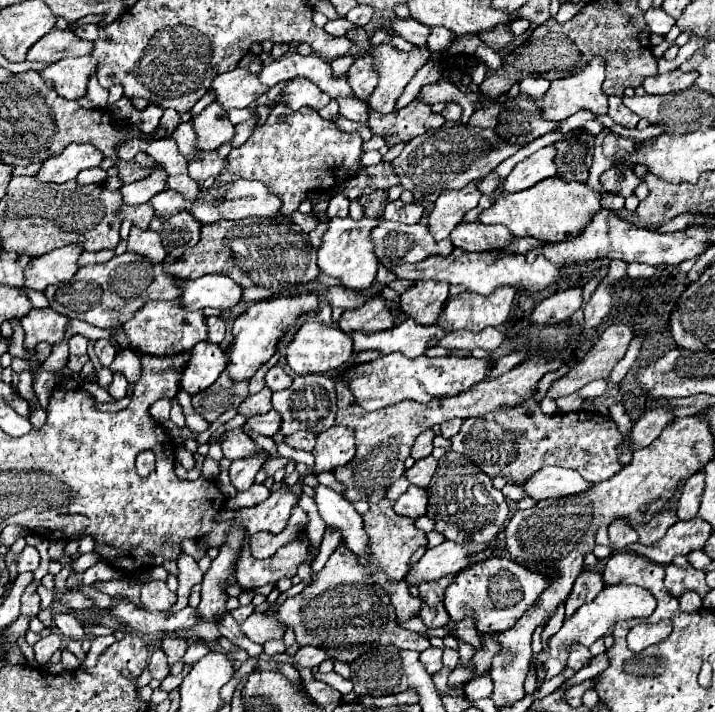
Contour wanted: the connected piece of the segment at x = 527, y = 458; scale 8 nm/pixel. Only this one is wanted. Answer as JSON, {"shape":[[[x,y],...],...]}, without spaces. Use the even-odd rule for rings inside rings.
{"shape":[[[534,398],[524,402],[524,406],[516,406],[514,410],[498,410],[464,420],[458,434],[454,434],[450,440],[452,450],[466,456],[484,474],[488,474],[490,478],[502,476],[508,484],[518,486],[522,486],[534,472],[538,472],[546,464],[572,468],[592,484],[608,480],[624,468],[618,462],[616,452],[624,436],[614,420],[586,410],[570,414],[556,412],[552,416],[546,416],[542,414],[540,404]]]}

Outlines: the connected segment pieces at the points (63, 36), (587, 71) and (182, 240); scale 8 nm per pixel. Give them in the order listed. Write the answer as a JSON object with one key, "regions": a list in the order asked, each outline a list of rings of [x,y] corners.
{"regions":[[[[52,30],[28,50],[26,60],[56,62],[65,57],[80,57],[90,52],[92,44],[76,38],[70,30]]],[[[596,54],[586,62],[586,66],[578,74],[554,80],[550,84],[550,90],[542,98],[544,118],[554,120],[554,122],[562,122],[568,116],[576,114],[578,110],[590,110],[592,114],[608,114],[608,96],[604,96],[604,92],[602,92],[602,82],[606,78],[604,70],[606,70],[606,60]]],[[[180,212],[180,214],[170,216],[168,222],[154,218],[150,228],[162,236],[162,246],[168,254],[182,256],[188,248],[198,244],[202,224],[198,220],[192,222],[190,212]]]]}

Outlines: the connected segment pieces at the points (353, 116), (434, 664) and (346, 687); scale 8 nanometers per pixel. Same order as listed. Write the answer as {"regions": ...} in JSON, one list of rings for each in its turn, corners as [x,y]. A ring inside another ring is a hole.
{"regions":[[[[348,96],[348,98],[336,98],[338,104],[340,104],[340,114],[352,122],[360,122],[360,124],[366,124],[368,120],[368,106],[366,102],[360,102],[358,98],[354,96]]],[[[430,646],[430,648],[420,654],[419,659],[421,662],[424,662],[424,666],[426,666],[429,674],[434,674],[434,672],[438,672],[442,668],[442,650],[440,648]]],[[[316,672],[314,678],[326,682],[326,684],[332,686],[334,690],[338,690],[340,694],[348,694],[348,692],[352,692],[352,682],[346,680],[346,678],[342,678],[342,676],[336,674],[336,672],[328,672],[328,674],[320,674],[320,672]]]]}

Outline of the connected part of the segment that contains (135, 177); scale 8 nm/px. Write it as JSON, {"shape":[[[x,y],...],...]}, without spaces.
{"shape":[[[120,160],[120,162],[116,164],[116,168],[120,170],[120,180],[122,180],[124,184],[138,182],[138,180],[142,180],[142,178],[146,178],[146,176],[150,174],[150,170],[140,170],[134,160],[132,160],[132,162],[122,162],[122,160]]]}

